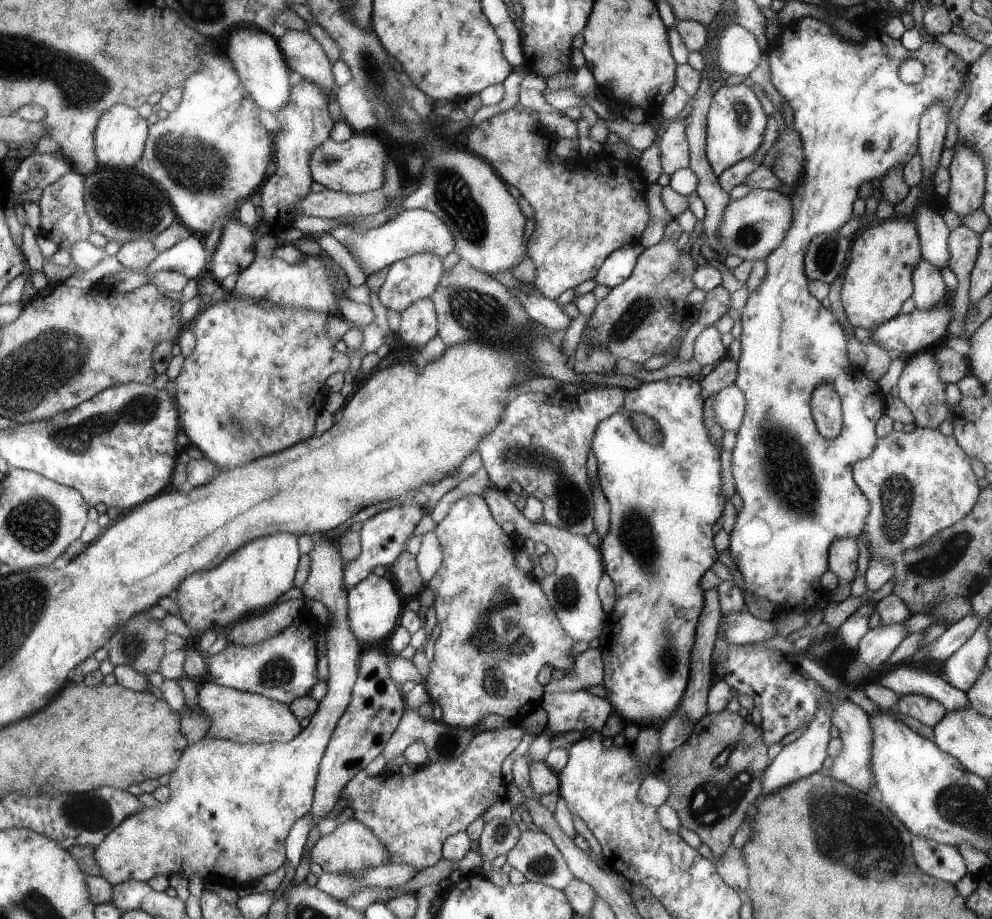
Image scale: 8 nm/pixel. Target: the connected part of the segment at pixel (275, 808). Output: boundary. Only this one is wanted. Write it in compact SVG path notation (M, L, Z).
M332 538L317 540L316 546L315 540L313 541L314 548L309 554L311 558L310 575L301 589L307 600L319 600L328 609L324 654L329 666L329 675L325 680L327 684L327 695L319 701L318 709L312 718L305 721L305 725L303 726L303 730L300 731L300 734L296 736L295 739L289 740L287 743L253 743L248 741L247 743L240 744L226 739L212 739L211 741L206 741L205 738L203 738L201 741L185 748L179 758L177 769L174 772L171 772L170 782L167 785L171 790L172 796L170 800L164 804L160 802L157 808L142 807L140 811L130 815L122 824L119 824L114 831L107 834L107 838L96 847L95 857L101 870L100 876L106 877L106 880L109 880L113 885L123 883L130 879L140 882L148 882L158 875L170 876L184 873L190 878L191 874L198 873L204 877L206 883L214 881L216 883L227 884L232 888L240 888L243 884L254 883L259 878L262 878L262 876L266 876L267 874L278 870L278 868L286 862L286 858L284 858L284 840L286 840L286 836L288 836L288 832L290 832L294 822L310 811L312 803L315 802L315 788L318 786L319 766L323 760L323 756L326 754L327 747L330 746L331 736L338 726L340 717L344 714L344 711L350 704L352 689L358 676L359 656L363 650L363 645L359 641L357 634L352 630L349 616L347 615L347 588L343 579L344 564L339 549Z

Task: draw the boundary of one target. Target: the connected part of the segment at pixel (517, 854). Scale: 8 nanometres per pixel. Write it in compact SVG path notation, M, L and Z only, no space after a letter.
M532 825L519 836L519 842L507 854L507 861L533 883L563 891L575 878L555 841Z

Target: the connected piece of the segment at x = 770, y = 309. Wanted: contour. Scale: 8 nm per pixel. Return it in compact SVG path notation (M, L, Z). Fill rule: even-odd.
M810 16L799 18L790 29L782 30L781 34L771 42L768 48L768 64L770 67L770 80L775 86L775 89L781 94L784 101L792 107L794 111L794 129L800 135L803 151L805 152L804 176L799 181L797 188L794 189L796 194L791 198L793 204L793 222L789 226L788 232L784 240L775 248L766 258L767 276L764 282L757 290L748 295L744 308L740 311L742 314L743 333L741 336L741 356L737 362L737 377L735 385L739 389L743 389L746 394L747 408L746 418L743 419L742 426L737 430L737 441L732 453L732 472L735 480L735 492L741 496L743 500L742 510L737 515L736 522L732 532L729 534L730 556L736 563L737 569L740 570L744 578L743 591L760 598L770 600L776 606L778 614L787 615L790 612L796 614L808 615L821 604L821 599L824 596L824 591L821 588L820 577L828 568L828 553L829 546L837 538L842 537L858 537L864 530L866 517L869 515L871 504L864 493L858 488L854 482L852 467L855 462L868 458L875 449L877 443L876 433L874 428L876 422L882 418L885 411L885 396L877 382L870 380L863 369L856 368L848 358L847 336L843 331L842 325L838 319L832 314L830 309L825 308L821 301L812 294L809 288L809 277L805 268L805 256L811 240L822 233L831 233L842 228L848 220L854 215L852 214L852 204L858 198L858 190L864 182L878 182L884 180L891 168L902 167L912 157L917 154L919 145L919 122L920 117L925 113L925 110L941 101L948 109L954 106L956 98L960 91L965 88L966 75L969 64L964 62L962 58L948 49L944 44L934 42L924 42L915 51L907 50L900 39L893 39L884 30L883 25L864 24L866 31L865 39L861 43L853 43L850 40L844 39L832 25L832 21L820 20ZM905 60L919 60L925 68L925 75L920 82L916 84L905 83L899 75L900 65ZM829 383L835 390L839 390L841 395L841 411L843 412L843 427L841 433L834 440L826 440L818 431L811 413L811 398L812 393L817 386Z

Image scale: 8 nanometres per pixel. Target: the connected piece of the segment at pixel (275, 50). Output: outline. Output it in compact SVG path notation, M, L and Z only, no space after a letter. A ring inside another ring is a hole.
M240 27L234 29L228 37L228 48L222 56L231 62L239 79L248 83L248 92L254 97L261 109L274 113L283 110L290 102L292 84L290 84L290 65L284 62L284 56L276 40L264 29Z

